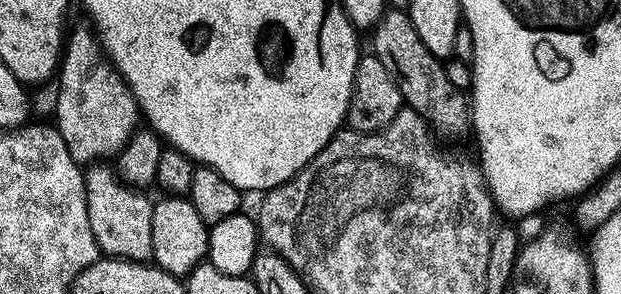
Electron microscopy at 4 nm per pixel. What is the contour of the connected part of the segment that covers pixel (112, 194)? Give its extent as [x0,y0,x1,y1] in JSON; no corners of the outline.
[84,162,154,260]

